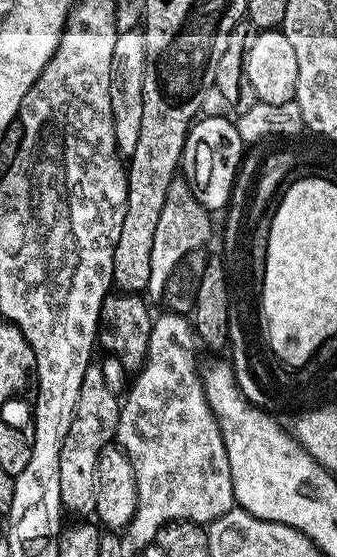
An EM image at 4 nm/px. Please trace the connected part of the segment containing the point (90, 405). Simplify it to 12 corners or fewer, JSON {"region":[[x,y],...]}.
{"region":[[90,365],[59,449],[61,506],[97,513],[99,453],[122,400]]}

